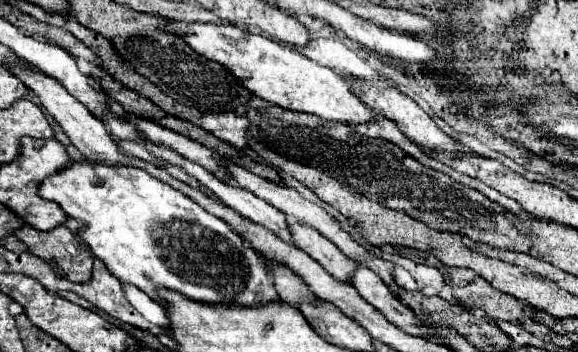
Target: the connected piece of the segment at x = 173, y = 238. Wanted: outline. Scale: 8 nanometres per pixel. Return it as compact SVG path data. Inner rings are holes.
M81 160L69 162L63 170L53 176L47 176L37 194L45 200L51 200L63 208L67 218L77 222L77 234L91 252L107 266L107 270L117 276L121 282L133 284L143 290L147 296L165 304L157 294L157 288L169 288L185 294L197 302L205 304L227 304L227 306L259 306L281 302L275 288L273 276L253 248L245 248L245 242L237 232L229 228L227 222L205 212L191 198L171 188L169 184L153 178L149 172L135 166L109 166L101 162Z

